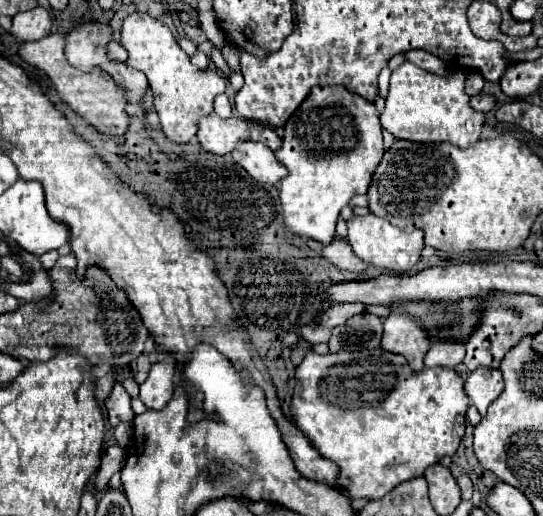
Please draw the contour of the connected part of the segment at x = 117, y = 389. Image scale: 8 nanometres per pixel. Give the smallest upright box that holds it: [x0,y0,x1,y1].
[106,382,134,426]

